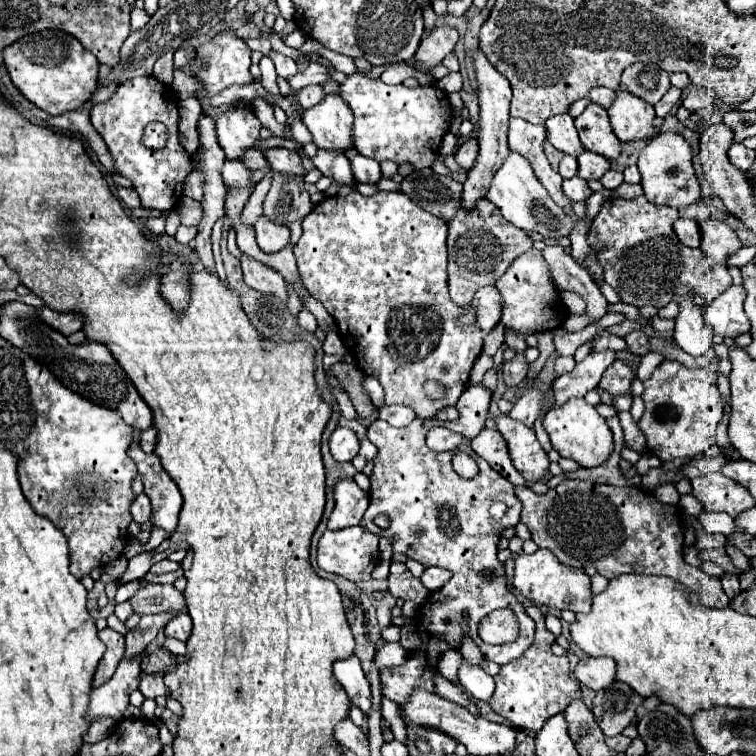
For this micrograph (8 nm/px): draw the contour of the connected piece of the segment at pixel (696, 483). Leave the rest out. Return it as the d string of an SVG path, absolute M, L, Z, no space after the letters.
M709 473L691 479L693 495L701 501L705 511L725 511L731 517L753 507L755 499L745 487L725 477L723 473Z

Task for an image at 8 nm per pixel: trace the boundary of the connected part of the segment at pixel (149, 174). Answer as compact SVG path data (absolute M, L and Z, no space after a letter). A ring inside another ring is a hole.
M153 75L127 79L123 85L119 85L117 93L109 101L99 103L91 109L91 123L113 157L115 173L129 179L133 183L133 189L139 193L141 207L167 211L173 209L183 197L183 181L191 171L191 157L179 143L177 105L167 99L163 87L167 85L159 83ZM155 121L163 123L169 131L167 145L159 151L147 149L143 145L143 131L149 123Z

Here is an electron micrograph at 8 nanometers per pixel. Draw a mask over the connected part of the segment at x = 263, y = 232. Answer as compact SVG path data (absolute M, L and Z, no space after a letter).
M261 215L253 227L257 235L257 245L265 253L275 253L289 243L289 227L277 225L265 215Z

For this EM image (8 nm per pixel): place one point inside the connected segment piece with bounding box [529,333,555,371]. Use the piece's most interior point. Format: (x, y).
(546, 347)

